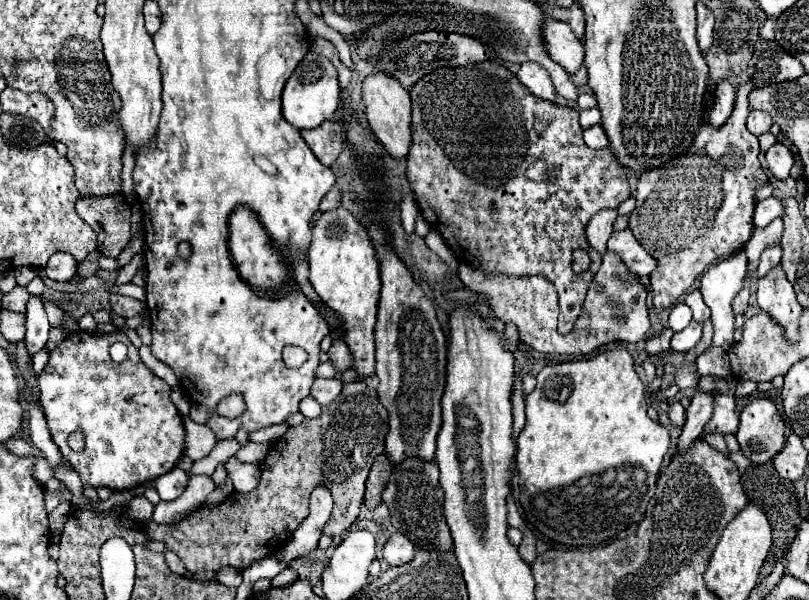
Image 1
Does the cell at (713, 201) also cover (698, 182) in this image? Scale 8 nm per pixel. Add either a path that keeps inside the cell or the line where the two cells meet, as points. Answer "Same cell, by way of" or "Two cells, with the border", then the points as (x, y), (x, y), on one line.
Same cell, by way of (711, 188)

